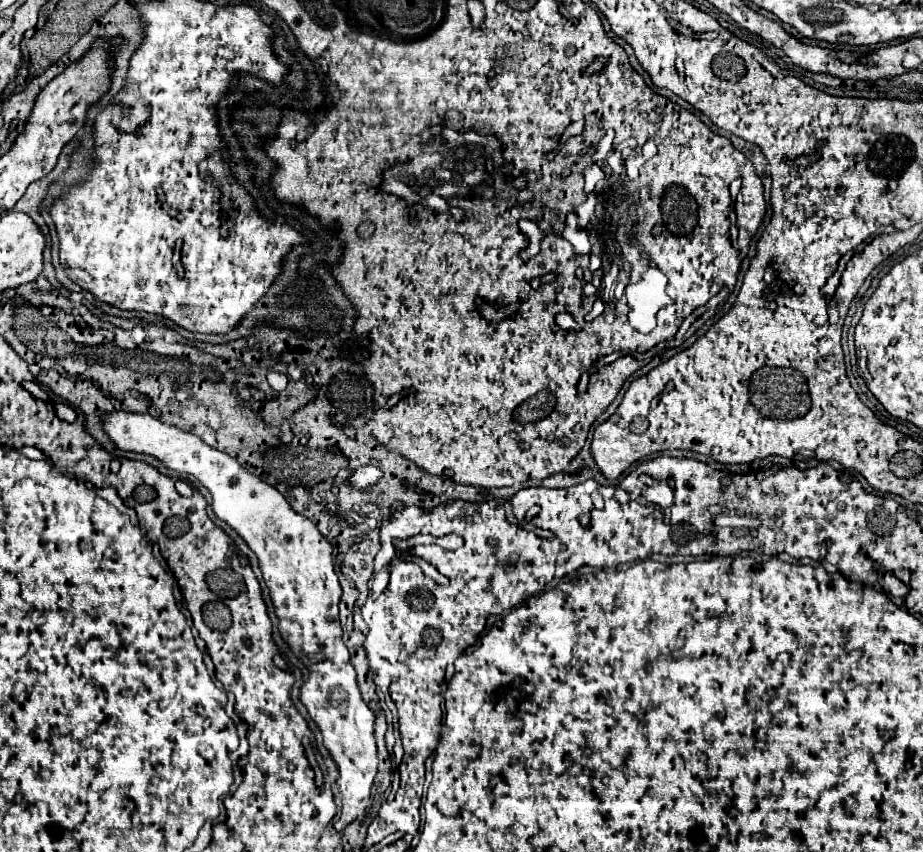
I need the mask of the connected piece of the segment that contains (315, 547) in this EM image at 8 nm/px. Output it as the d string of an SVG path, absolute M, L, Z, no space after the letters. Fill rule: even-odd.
M132 412L106 416L104 430L120 450L156 456L170 470L198 478L212 492L214 514L230 524L256 552L280 618L280 634L310 670L310 680L300 688L300 700L308 708L312 720L320 726L324 746L330 750L340 770L338 786L342 792L342 816L334 828L342 830L370 806L370 788L373 787L379 761L374 742L374 712L360 696L356 670L352 668L348 648L342 642L342 628L338 620L342 590L330 558L330 542L306 516L294 512L288 500L274 486L246 472L236 458L210 448L192 432L182 432L152 418L150 414Z

